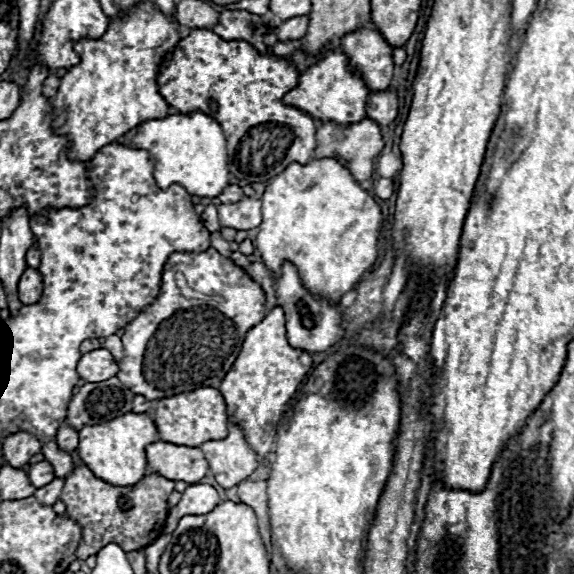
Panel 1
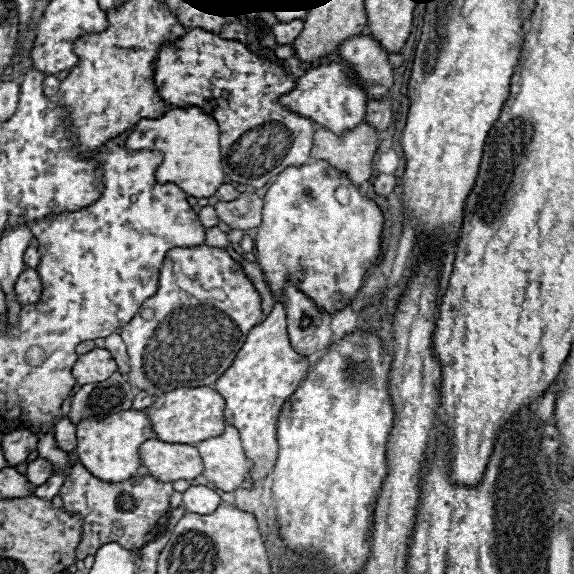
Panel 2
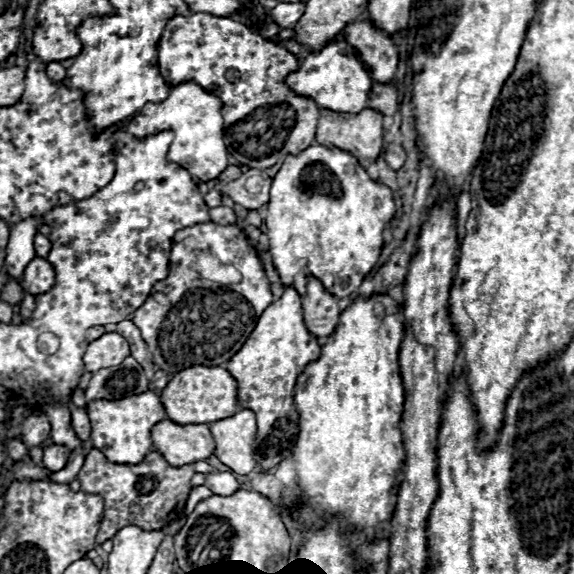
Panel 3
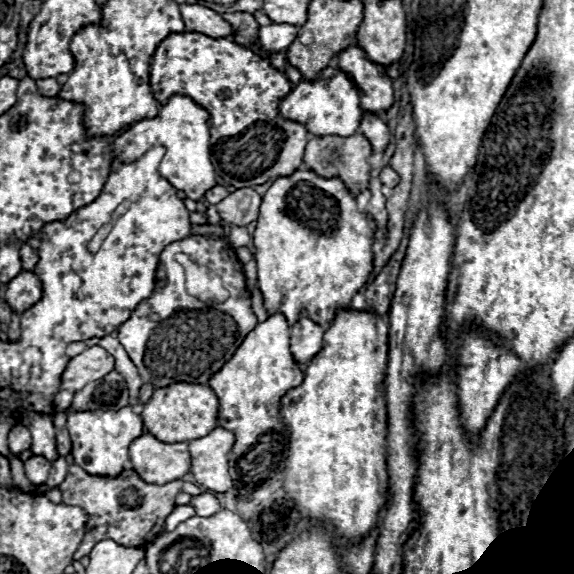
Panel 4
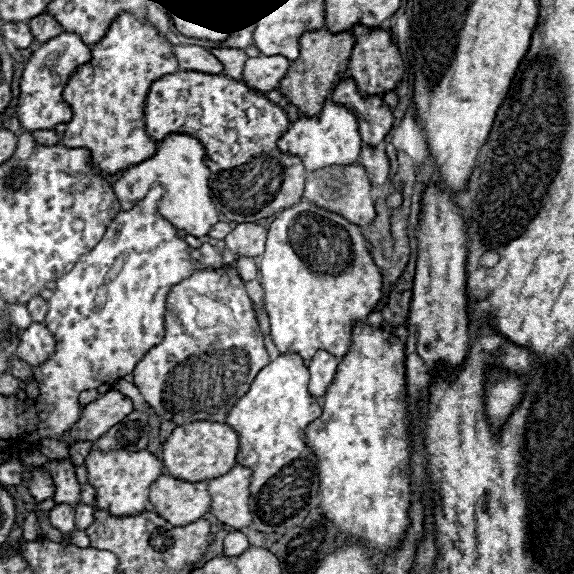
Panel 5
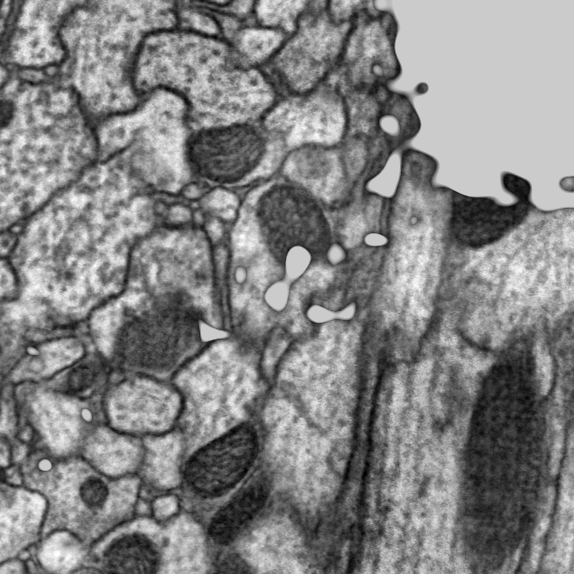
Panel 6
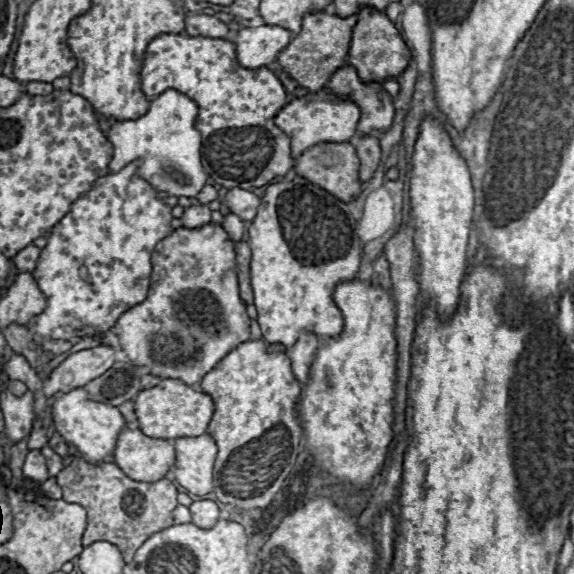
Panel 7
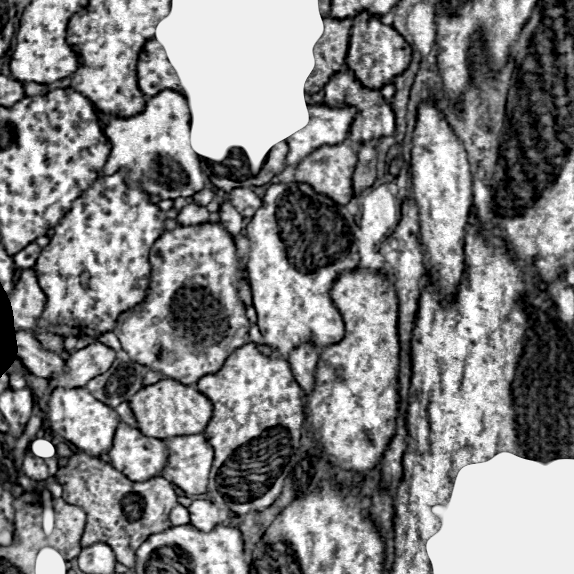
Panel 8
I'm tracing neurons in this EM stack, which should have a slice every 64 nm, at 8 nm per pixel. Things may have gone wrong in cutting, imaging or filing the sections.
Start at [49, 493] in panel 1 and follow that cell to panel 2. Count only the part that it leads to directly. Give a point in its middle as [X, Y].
[51, 489]

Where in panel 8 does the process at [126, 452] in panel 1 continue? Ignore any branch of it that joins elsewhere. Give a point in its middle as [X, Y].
[75, 415]

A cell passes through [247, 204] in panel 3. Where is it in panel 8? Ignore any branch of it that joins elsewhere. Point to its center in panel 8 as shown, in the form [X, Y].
[245, 201]

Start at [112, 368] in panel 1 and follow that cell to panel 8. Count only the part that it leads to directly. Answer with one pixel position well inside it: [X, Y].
[90, 362]

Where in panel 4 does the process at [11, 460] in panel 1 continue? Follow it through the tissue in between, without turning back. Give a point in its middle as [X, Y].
[20, 439]

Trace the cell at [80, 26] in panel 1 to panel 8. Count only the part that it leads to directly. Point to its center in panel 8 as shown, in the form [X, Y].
[42, 57]

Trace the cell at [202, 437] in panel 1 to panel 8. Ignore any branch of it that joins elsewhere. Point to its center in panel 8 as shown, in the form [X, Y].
[167, 410]

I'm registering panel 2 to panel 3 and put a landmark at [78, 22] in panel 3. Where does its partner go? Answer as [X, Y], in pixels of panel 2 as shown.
[73, 36]

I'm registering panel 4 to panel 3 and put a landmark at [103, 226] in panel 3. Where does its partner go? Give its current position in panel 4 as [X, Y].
[92, 241]

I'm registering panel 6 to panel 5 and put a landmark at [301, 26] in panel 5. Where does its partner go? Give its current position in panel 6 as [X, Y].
[304, 1]

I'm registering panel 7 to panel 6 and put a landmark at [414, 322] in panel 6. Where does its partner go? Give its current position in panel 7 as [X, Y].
[441, 309]

